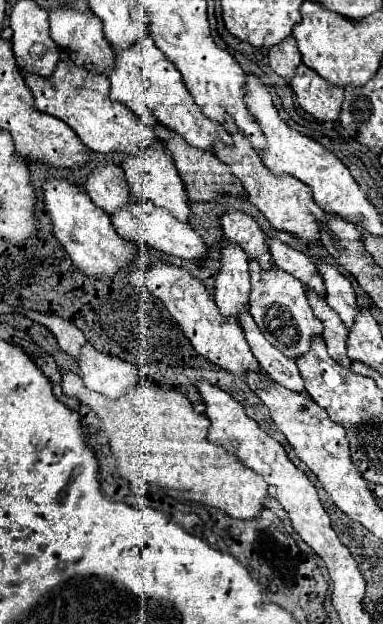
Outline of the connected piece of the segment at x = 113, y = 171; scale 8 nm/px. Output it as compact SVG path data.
M98 163L96 169L88 175L84 187L90 199L106 213L116 211L116 207L128 203L130 199L124 171L114 163Z

